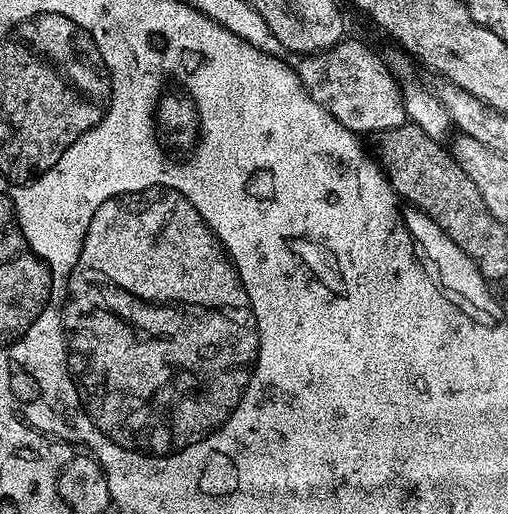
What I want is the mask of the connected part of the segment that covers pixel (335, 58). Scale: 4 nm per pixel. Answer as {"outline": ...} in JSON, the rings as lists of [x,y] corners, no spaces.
{"outline":[[[344,39],[320,53],[300,56],[298,61],[297,72],[305,91],[309,91],[314,101],[321,103],[321,107],[325,107],[325,111],[329,111],[329,115],[333,115],[337,123],[341,123],[352,133],[378,135],[381,131],[389,131],[393,127],[406,124],[402,86],[391,72],[388,62],[384,58],[382,61],[365,42]]]}

